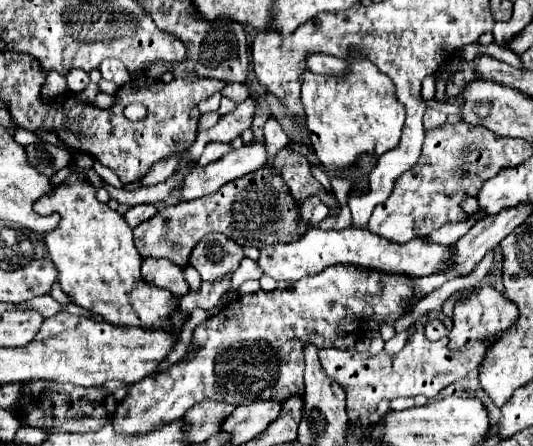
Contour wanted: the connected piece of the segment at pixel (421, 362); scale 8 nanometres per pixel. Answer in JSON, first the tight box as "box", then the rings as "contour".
{"box":[320,311,486,421],"contour":[[[432,311],[416,321],[416,333],[408,339],[402,351],[390,355],[386,351],[380,351],[378,355],[370,353],[348,353],[340,349],[320,349],[320,363],[328,377],[338,381],[342,389],[346,391],[346,409],[350,421],[370,415],[376,411],[380,401],[390,401],[394,397],[416,397],[426,395],[428,399],[436,397],[446,385],[456,383],[458,379],[464,379],[468,373],[476,371],[480,361],[484,359],[486,347],[480,341],[468,343],[460,351],[450,351],[446,347],[448,337],[440,341],[428,341],[424,335],[424,327],[432,319],[442,319],[442,323],[450,329],[450,319],[444,317],[440,311]]]}

